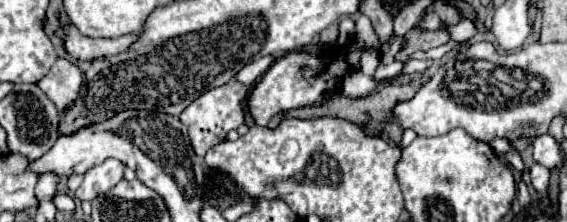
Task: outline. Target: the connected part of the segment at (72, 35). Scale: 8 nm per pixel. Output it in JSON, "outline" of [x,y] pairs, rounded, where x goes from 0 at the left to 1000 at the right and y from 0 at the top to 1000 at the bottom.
{"outline":[[[118,104],[111,140],[115,140],[111,212],[136,275],[168,275],[171,257],[199,257],[206,239],[217,239],[220,221],[228,221],[228,203],[235,203],[235,185],[242,185],[238,149],[206,176],[160,176],[143,158],[129,104]]]}

